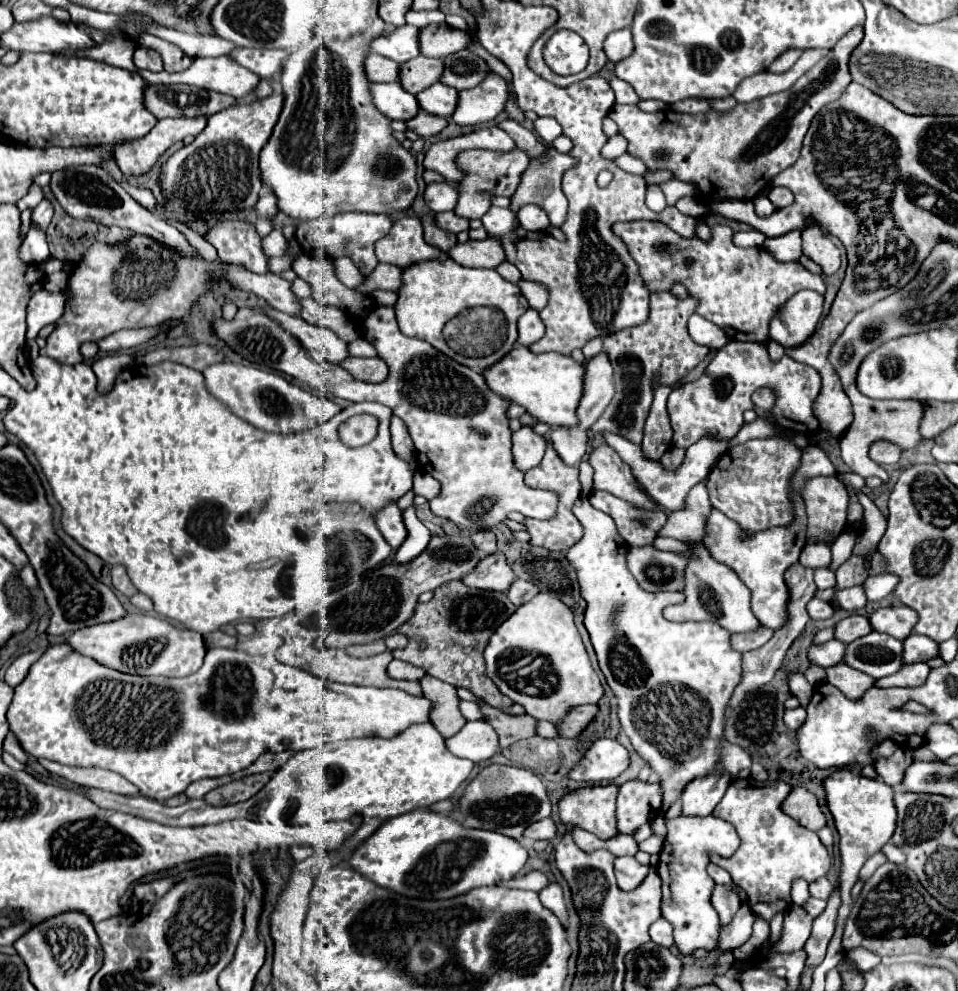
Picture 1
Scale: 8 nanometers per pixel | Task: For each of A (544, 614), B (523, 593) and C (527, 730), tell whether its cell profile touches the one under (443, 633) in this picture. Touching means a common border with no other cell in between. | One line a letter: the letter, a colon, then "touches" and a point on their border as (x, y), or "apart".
A: touches (487, 673)
B: touches (509, 600)
C: touches (502, 710)

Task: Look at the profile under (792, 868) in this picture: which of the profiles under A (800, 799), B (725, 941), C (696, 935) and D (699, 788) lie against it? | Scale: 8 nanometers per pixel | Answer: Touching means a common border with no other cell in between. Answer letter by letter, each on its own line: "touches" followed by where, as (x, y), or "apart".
A: touches (790, 816)
B: touches (749, 908)
C: touches (736, 834)
D: touches (721, 798)

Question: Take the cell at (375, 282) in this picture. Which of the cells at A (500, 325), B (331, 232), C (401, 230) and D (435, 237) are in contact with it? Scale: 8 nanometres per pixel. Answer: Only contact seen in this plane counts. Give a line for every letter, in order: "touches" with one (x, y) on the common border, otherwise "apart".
A: touches (401, 281)
B: touches (372, 271)
C: touches (391, 264)
D: apart

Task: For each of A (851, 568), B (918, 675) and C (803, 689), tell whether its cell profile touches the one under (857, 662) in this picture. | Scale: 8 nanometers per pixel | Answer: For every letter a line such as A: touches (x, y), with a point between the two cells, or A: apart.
A: apart
B: touches (890, 674)
C: apart

